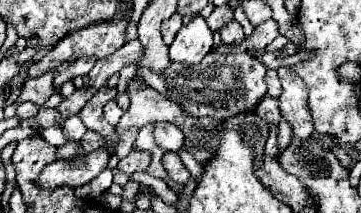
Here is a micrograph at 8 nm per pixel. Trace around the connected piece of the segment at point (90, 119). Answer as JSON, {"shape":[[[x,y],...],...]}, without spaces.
{"shape":[[[103,85],[101,91],[99,91],[97,95],[93,95],[93,97],[85,103],[85,107],[81,109],[81,119],[83,119],[85,127],[87,127],[87,129],[93,129],[93,131],[99,131],[103,137],[111,139],[113,143],[117,141],[117,135],[115,135],[113,127],[111,127],[111,125],[105,121],[105,117],[103,117],[103,105],[105,105],[109,99],[113,99],[115,93],[117,93],[115,87],[111,89],[111,87],[107,87],[107,85]]]}

